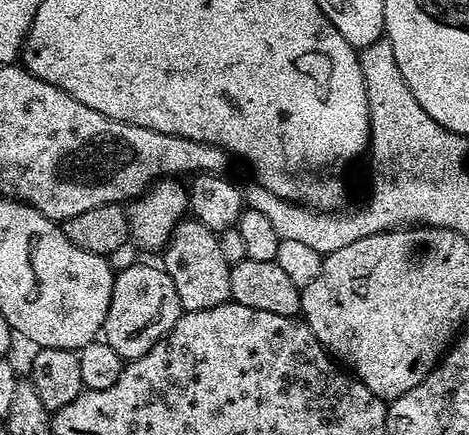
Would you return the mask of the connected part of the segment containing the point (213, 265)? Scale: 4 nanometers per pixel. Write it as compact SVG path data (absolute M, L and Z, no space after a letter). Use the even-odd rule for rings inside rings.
M194 218L180 220L171 236L170 244L162 249L161 256L161 266L169 274L169 278L173 278L173 287L177 290L177 298L181 298L184 312L209 310L231 300L231 265L225 262L225 257L221 254L221 242L217 233L201 226L201 222Z

